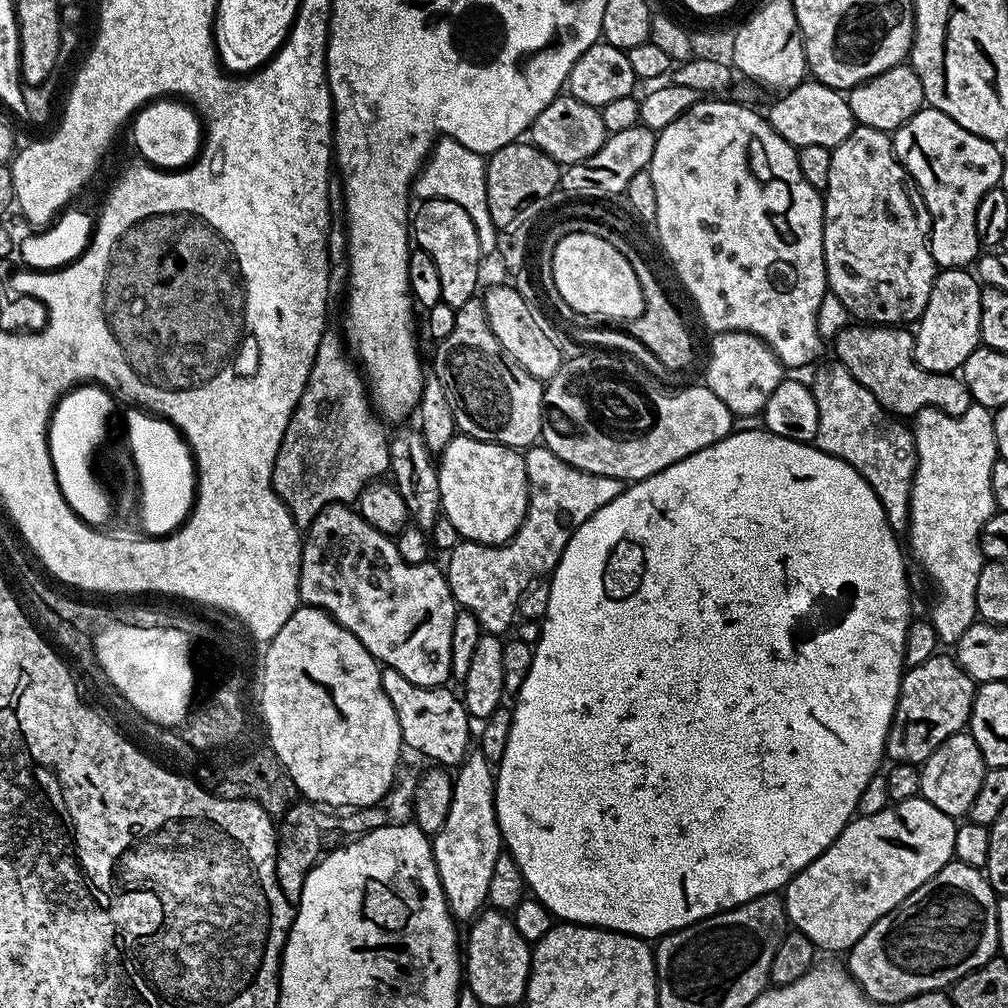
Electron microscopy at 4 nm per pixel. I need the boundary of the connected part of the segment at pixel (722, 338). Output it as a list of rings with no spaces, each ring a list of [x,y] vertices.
[[[717,332],[711,337],[712,349],[708,352],[708,380],[706,386],[732,411],[733,417],[760,416],[780,381],[785,379],[786,369],[778,357],[754,334],[749,332]]]

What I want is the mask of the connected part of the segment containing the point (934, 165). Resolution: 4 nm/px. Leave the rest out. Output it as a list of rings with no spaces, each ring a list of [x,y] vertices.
[[[931,106],[920,109],[914,118],[910,118],[895,132],[891,133],[892,149],[907,170],[917,188],[920,189],[922,198],[926,202],[926,210],[932,219],[932,229],[928,231],[928,245],[930,254],[934,258],[937,269],[968,268],[975,265],[982,252],[982,245],[978,238],[978,202],[982,197],[999,185],[1002,170],[1006,167],[1006,160],[1000,157],[1000,152],[995,143],[978,134],[970,134],[970,130],[962,130],[954,118],[942,114],[942,110]]]

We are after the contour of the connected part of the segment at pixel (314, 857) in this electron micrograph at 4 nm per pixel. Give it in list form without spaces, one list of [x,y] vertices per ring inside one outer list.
[[[296,802],[283,813],[278,824],[278,839],[276,842],[276,881],[282,894],[293,906],[300,903],[304,879],[308,872],[316,865],[322,855],[320,839],[332,836],[335,832],[345,832],[348,838],[357,834],[372,831],[373,828],[389,823],[390,816],[383,812],[383,807],[371,808],[342,808],[333,810],[323,804],[311,802]]]

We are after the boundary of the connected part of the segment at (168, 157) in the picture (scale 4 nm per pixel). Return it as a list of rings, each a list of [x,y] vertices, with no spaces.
[[[158,98],[149,101],[133,117],[132,136],[143,161],[162,170],[179,170],[195,160],[203,143],[203,125],[199,113],[185,101]]]

